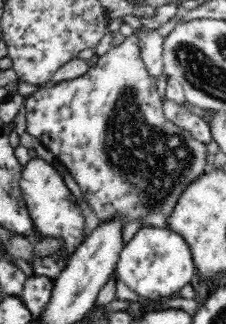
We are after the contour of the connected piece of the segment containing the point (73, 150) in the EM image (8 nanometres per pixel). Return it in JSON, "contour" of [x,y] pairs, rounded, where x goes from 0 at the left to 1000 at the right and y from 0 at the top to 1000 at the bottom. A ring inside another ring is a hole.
{"contour":[[[593,105],[553,127],[522,139],[496,142],[482,157],[460,170],[429,179],[425,201],[403,207],[363,231],[332,238],[327,244],[283,247],[221,265],[217,272],[186,272],[155,287],[155,296],[128,299],[111,309],[111,336],[119,343],[115,373],[115,410],[128,410],[142,423],[159,423],[204,457],[217,488],[248,488],[292,522],[310,531],[310,540],[363,590],[363,605],[407,642],[407,654],[425,660],[425,670],[442,682],[442,694],[469,694],[478,682],[496,676],[535,676],[544,698],[584,685],[619,682],[628,701],[690,701],[695,707],[743,707],[743,670],[765,657],[770,639],[788,627],[805,596],[819,596],[823,583],[876,559],[894,540],[912,540],[929,528],[929,512],[916,500],[925,485],[925,466],[916,448],[894,441],[894,432],[863,423],[850,386],[796,389],[770,386],[757,373],[735,367],[721,346],[721,312],[699,284],[690,262],[695,241],[673,238],[650,216],[633,182],[619,176],[619,148],[611,148],[611,123]]]}

